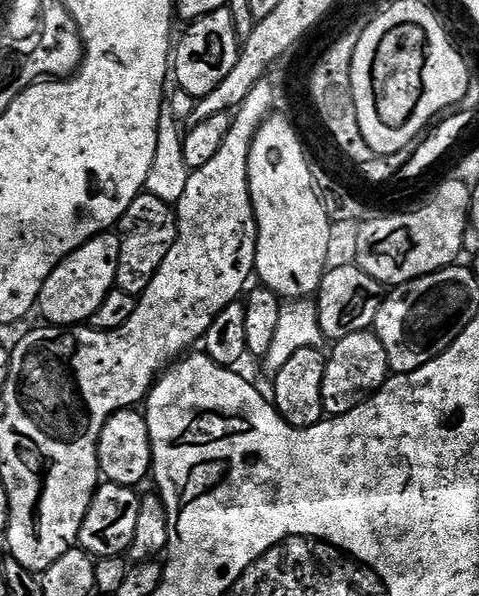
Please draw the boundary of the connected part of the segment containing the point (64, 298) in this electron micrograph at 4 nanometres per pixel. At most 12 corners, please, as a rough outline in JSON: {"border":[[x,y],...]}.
{"border":[[96,235],[46,277],[52,325],[91,320],[116,286],[120,236]]}

